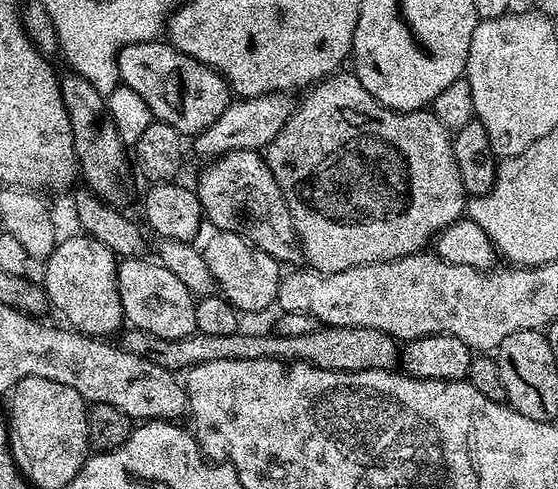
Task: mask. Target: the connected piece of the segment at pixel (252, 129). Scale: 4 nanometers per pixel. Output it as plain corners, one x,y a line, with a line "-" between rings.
270,92
266,96
251,96
239,102
229,103
226,111
206,131
195,137
193,144
197,152
208,156
207,158
215,158
238,149
257,151
267,147
292,116
294,103
292,104
288,96
291,95
284,92

